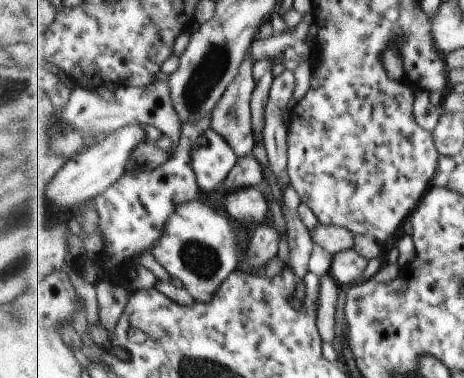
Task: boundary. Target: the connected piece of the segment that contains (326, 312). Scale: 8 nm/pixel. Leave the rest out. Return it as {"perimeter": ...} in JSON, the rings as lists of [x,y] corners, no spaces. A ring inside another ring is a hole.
{"perimeter":[[[329,271],[321,275],[321,294],[319,296],[318,329],[322,339],[329,344],[335,342],[337,334],[337,300],[341,285]]]}

